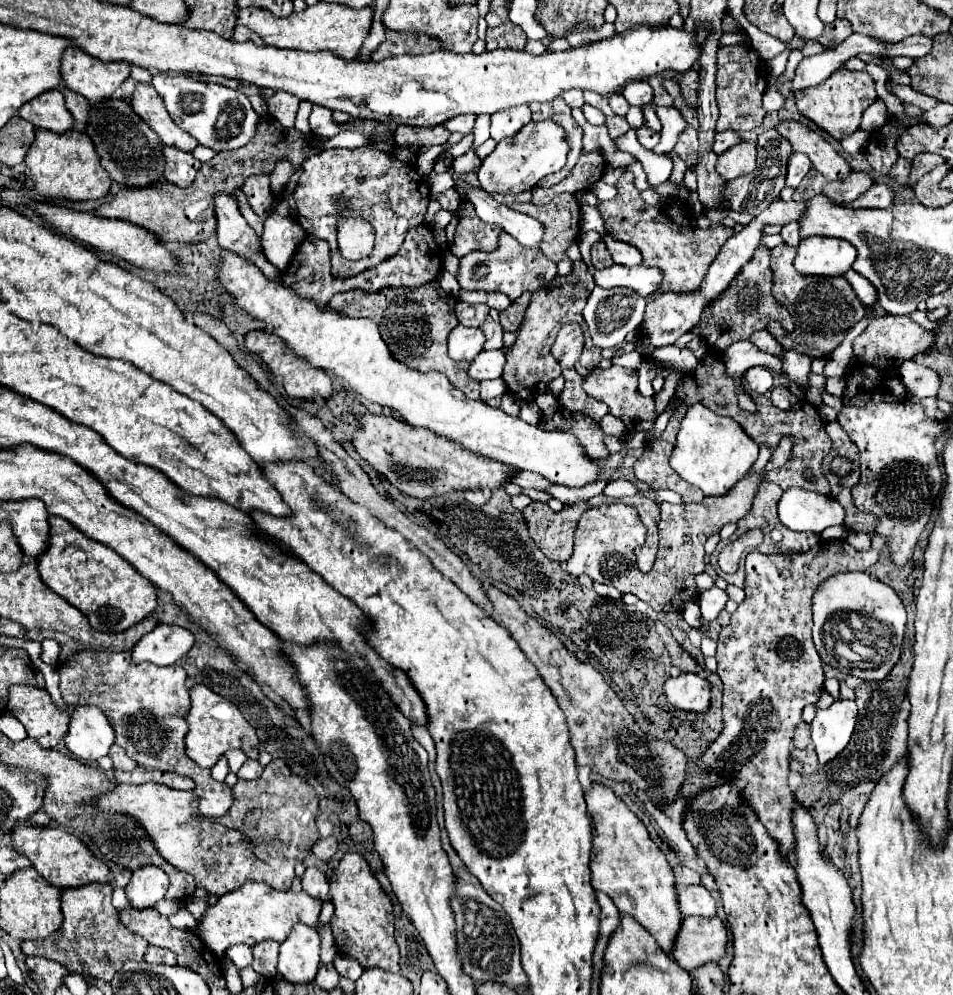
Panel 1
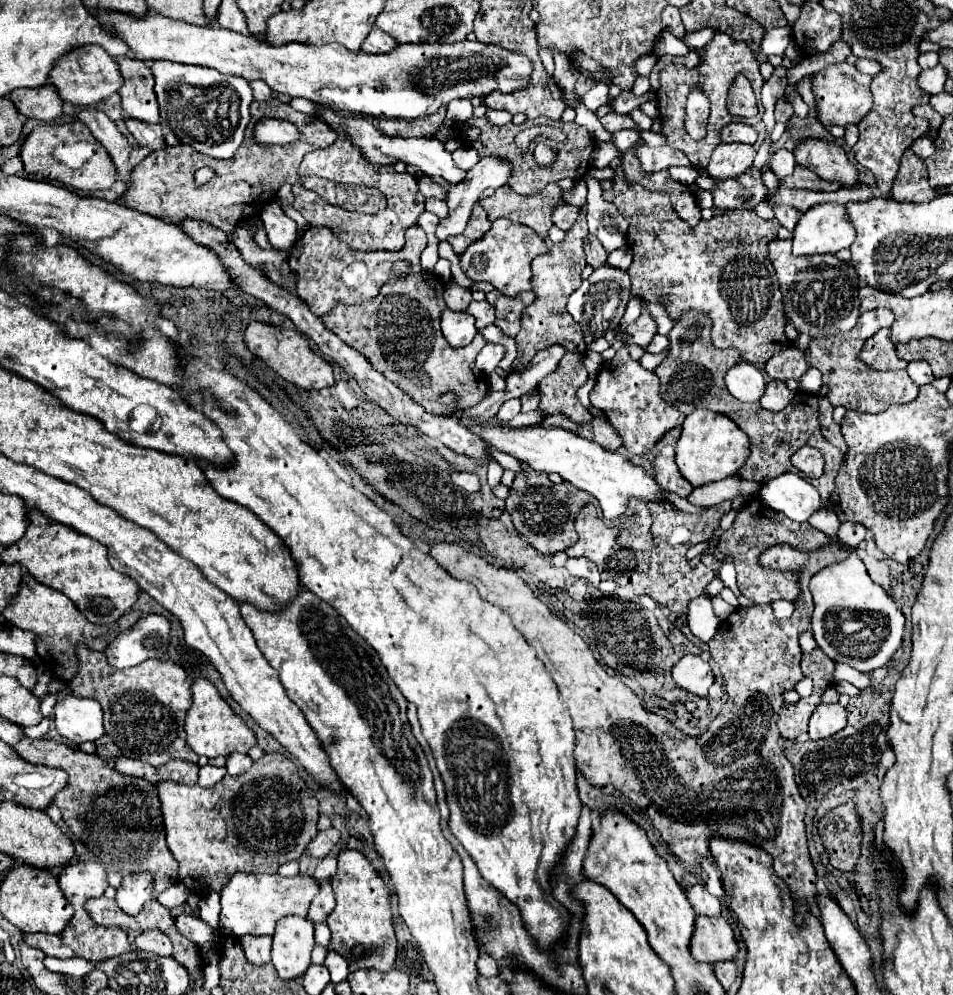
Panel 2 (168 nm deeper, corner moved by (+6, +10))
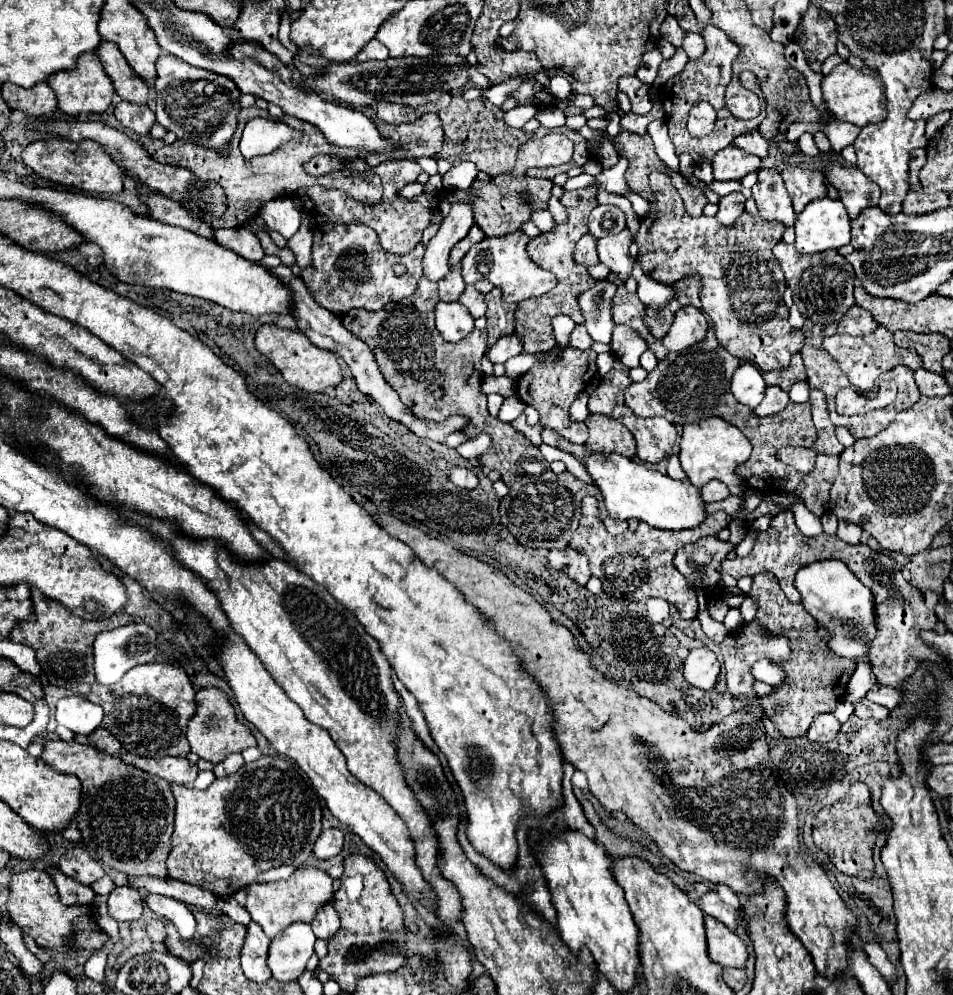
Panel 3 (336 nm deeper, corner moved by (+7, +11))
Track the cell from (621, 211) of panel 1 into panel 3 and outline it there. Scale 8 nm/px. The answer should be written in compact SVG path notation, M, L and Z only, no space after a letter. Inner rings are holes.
M652 172L650 174L650 188L656 196L656 202L650 204L650 214L640 220L640 232L636 236L636 242L640 246L640 264L646 276L654 278L660 284L674 284L676 280L682 280L688 274L700 274L704 288L702 288L702 304L706 314L710 316L714 330L718 332L718 342L736 358L756 362L760 370L780 370L788 368L790 358L794 352L800 352L804 346L804 334L800 328L792 328L788 324L788 308L784 304L784 272L778 264L778 260L772 254L772 248L782 240L784 224L762 220L760 216L752 216L744 212L736 226L726 228L718 224L716 218L698 216L692 218L688 212L684 212L684 204L680 200L680 194L670 182L668 174Z

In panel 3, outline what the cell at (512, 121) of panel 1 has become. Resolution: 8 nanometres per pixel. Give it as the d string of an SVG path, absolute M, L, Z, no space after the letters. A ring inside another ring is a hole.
M518 106L510 112L506 112L504 120L508 126L514 126L514 128L522 128L530 118L534 118L536 114L536 108L534 106Z

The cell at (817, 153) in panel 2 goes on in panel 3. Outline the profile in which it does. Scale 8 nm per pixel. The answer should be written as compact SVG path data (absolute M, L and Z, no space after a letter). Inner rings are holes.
M830 162L830 164L824 164L820 168L820 172L840 192L840 198L852 220L856 216L860 216L860 212L864 208L878 206L880 186L874 184L872 180L868 180L868 176L864 176L864 172L860 172L858 168L852 168L852 166L844 168L840 164Z

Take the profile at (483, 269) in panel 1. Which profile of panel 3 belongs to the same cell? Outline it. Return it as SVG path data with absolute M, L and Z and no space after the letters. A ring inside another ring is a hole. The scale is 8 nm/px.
M516 230L508 236L494 236L484 238L482 242L474 244L468 254L462 258L462 276L466 284L476 284L478 280L490 280L496 288L502 290L502 300L508 304L518 304L532 296L542 296L556 286L556 276L552 272L542 270L534 264L526 252L528 236L522 230Z

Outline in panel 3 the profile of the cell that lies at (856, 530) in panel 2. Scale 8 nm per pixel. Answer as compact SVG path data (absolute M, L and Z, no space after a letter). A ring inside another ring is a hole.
M840 522L840 524L838 524L836 536L838 536L840 540L848 542L848 544L858 544L858 542L860 542L860 534L862 534L862 530L860 530L856 524L852 524L852 522Z

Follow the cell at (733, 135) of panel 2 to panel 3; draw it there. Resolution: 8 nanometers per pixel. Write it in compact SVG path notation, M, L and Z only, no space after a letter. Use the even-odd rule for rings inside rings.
M752 132L752 134L742 134L736 138L736 146L746 150L748 154L754 154L758 158L766 158L768 156L768 140L760 134L760 132Z

